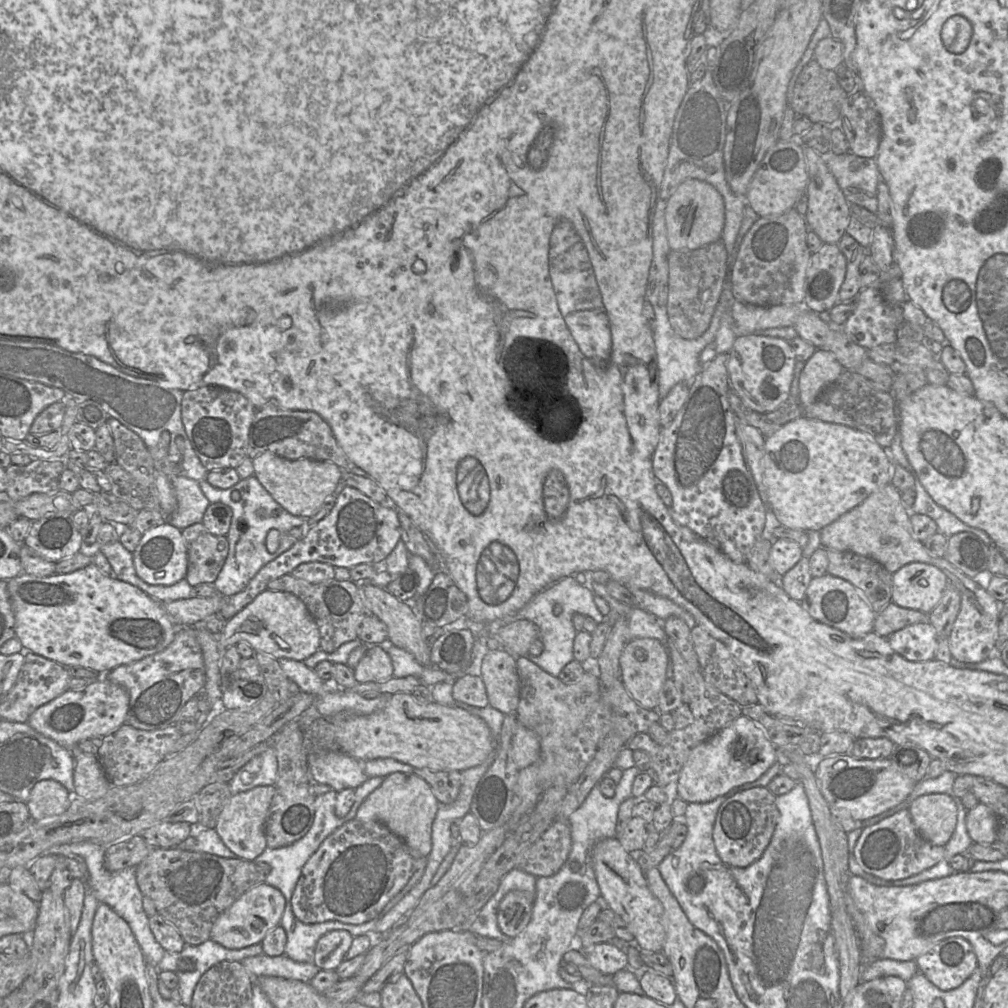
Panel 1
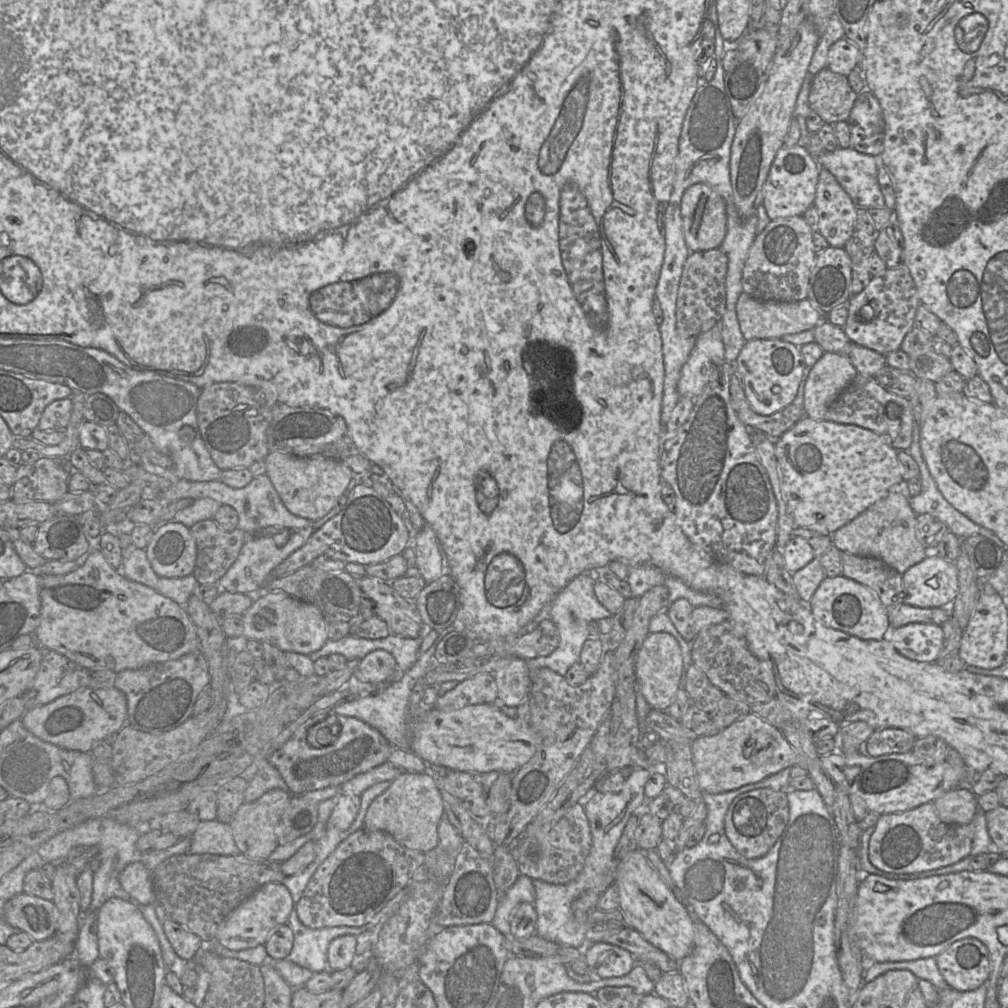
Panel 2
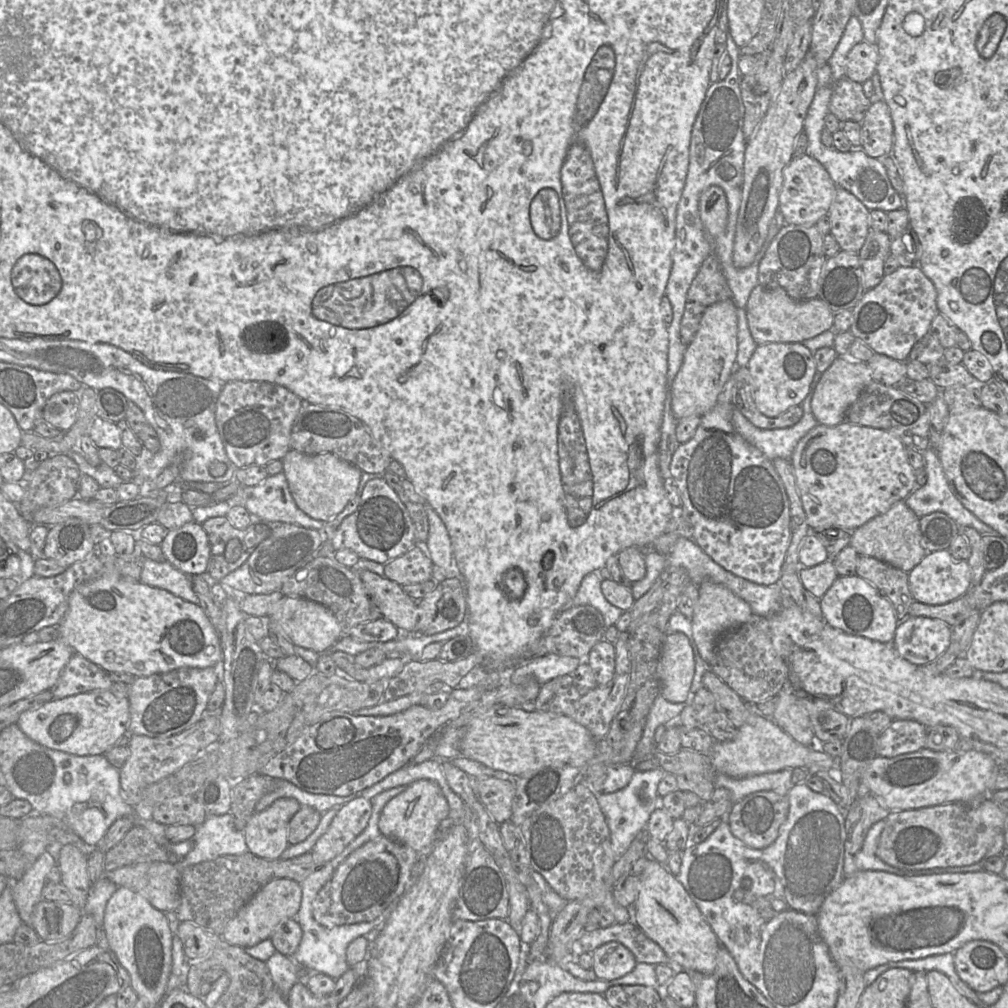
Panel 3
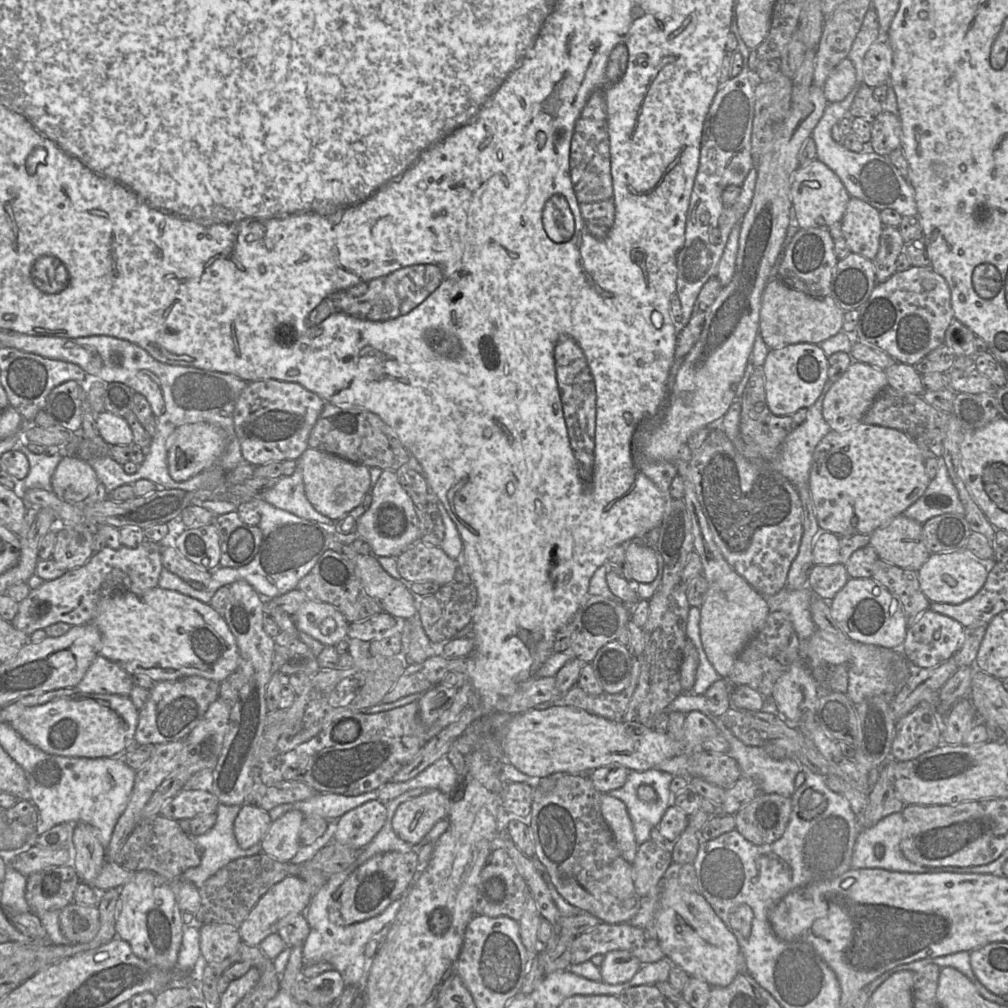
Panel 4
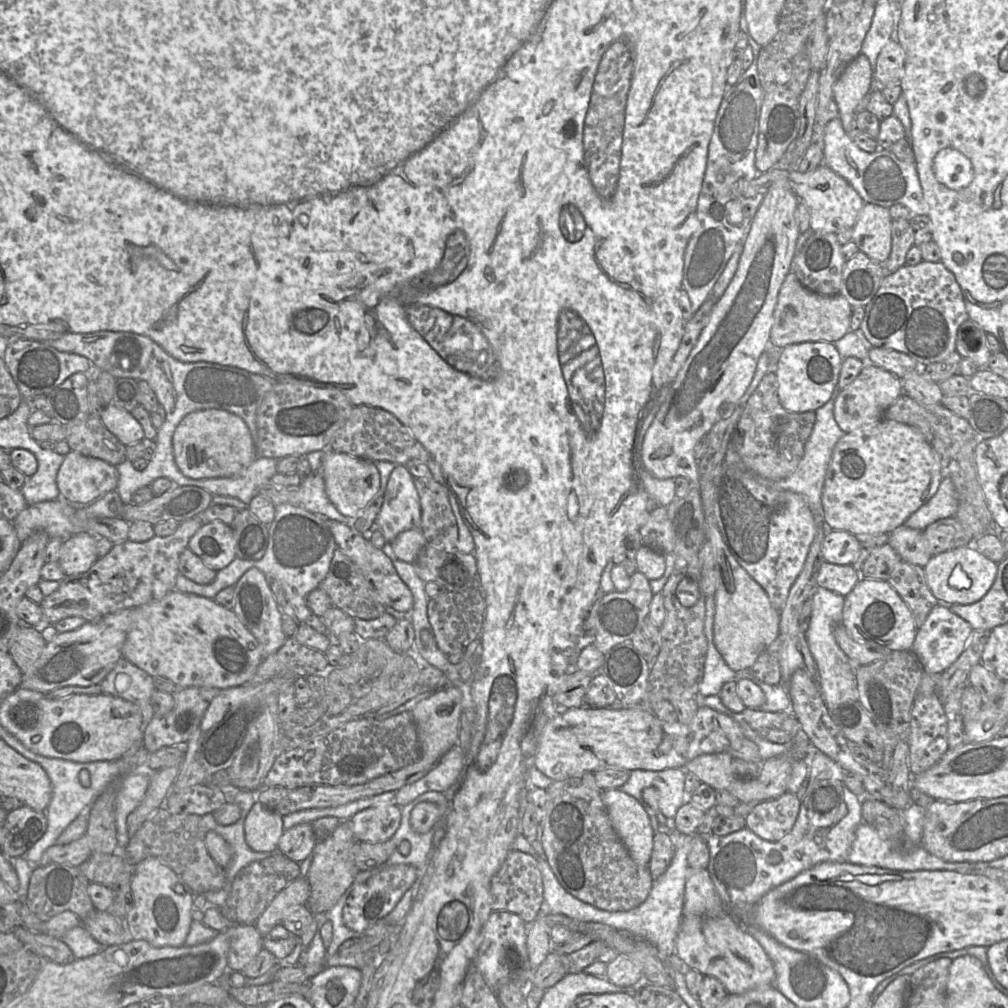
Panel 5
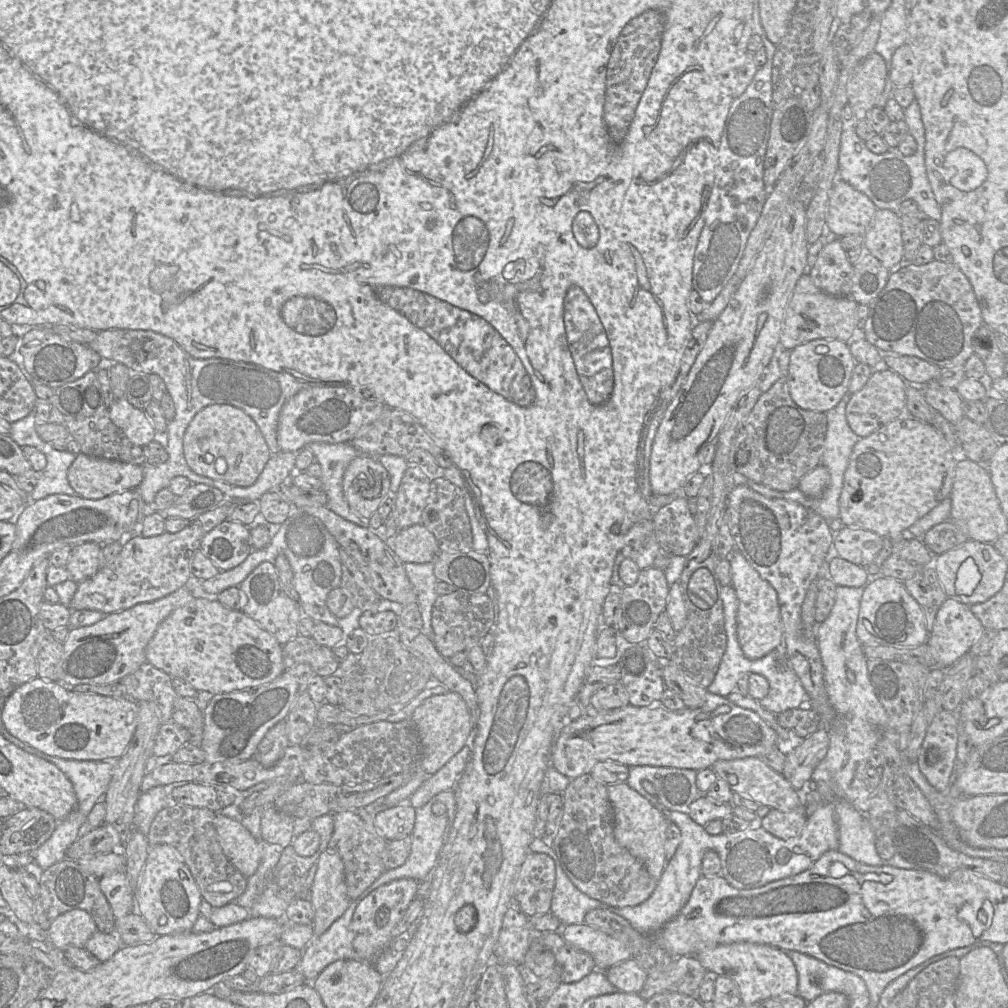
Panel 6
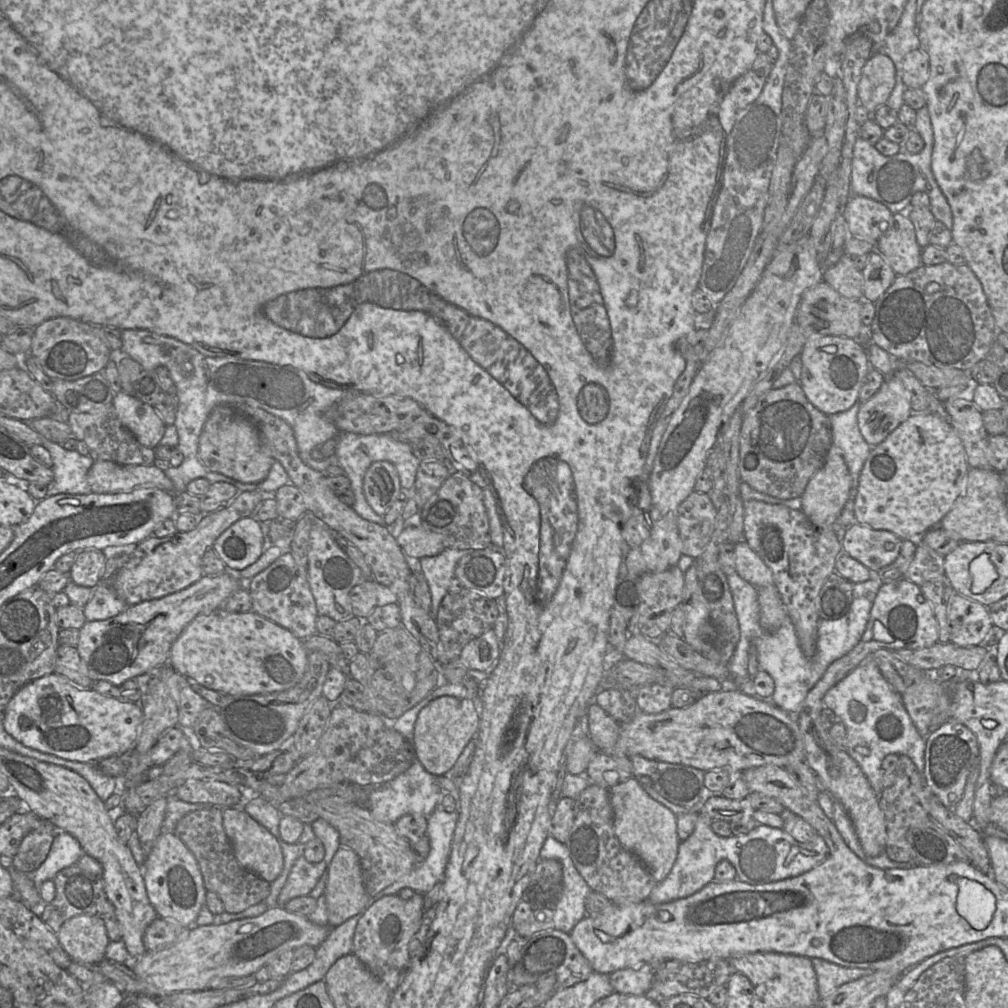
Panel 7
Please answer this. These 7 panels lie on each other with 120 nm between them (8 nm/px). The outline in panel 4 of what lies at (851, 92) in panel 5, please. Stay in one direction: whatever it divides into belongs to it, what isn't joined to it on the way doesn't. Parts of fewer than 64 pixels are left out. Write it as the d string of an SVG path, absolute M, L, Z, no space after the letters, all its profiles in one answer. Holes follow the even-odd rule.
M845 58L830 73L822 90L828 102L839 102L858 85L854 65L849 58Z

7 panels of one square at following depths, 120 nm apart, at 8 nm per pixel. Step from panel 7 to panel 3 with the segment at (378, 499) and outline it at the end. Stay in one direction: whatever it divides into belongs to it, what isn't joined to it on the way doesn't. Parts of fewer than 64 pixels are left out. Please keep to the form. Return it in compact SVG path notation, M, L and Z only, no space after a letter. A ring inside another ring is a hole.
M296 450L281 459L289 491L304 513L313 519L327 522L340 513L357 492L362 471L332 453L306 454Z

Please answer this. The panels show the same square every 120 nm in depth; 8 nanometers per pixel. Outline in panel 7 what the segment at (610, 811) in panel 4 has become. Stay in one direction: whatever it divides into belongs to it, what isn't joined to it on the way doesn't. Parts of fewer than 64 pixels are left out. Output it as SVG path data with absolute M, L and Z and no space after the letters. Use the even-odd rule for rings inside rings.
M634 777L613 786L609 792L614 815L614 831L621 846L643 862L656 883L663 881L676 861L680 845L677 815L649 796Z

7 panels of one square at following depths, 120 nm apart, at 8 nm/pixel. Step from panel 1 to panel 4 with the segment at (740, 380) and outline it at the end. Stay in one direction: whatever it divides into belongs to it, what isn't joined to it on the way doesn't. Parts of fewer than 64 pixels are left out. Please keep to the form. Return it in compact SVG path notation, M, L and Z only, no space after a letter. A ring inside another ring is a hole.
M797 343L770 349L762 368L767 405L776 416L790 415L801 408L811 407L828 380L828 356L819 345L813 343Z

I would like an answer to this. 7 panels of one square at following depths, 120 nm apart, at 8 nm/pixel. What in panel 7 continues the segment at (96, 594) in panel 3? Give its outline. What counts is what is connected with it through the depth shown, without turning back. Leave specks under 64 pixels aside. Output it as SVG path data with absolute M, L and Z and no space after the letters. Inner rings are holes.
M221 607L196 616L182 631L170 650L168 663L181 675L224 695L267 694L295 686L307 668L308 651L289 630L254 611L231 613Z

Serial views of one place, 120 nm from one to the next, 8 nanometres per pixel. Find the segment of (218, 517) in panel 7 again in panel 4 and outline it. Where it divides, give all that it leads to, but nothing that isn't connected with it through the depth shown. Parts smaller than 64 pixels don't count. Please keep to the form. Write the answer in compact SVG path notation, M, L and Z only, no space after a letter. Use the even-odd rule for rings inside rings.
M145 540L136 548L103 548L82 566L66 571L62 576L44 581L39 587L31 589L28 596L18 602L18 612L12 625L27 635L50 625L63 622L72 626L92 622L98 607L107 599L124 594L142 594L158 587L162 571L161 544Z

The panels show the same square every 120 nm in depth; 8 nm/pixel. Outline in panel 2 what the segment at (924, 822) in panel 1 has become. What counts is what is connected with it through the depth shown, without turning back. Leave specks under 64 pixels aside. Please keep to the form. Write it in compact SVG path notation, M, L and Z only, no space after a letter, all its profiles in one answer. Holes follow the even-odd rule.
M970 788L950 790L933 803L938 817L946 824L968 824L978 810L977 796Z

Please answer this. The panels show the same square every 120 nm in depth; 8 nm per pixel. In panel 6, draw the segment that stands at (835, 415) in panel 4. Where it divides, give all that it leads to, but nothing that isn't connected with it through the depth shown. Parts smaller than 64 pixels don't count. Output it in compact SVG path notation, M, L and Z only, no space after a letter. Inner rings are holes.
M884 364L873 369L874 371L865 386L853 394L846 407L847 422L859 438L869 436L881 427L907 414L906 396L909 384Z

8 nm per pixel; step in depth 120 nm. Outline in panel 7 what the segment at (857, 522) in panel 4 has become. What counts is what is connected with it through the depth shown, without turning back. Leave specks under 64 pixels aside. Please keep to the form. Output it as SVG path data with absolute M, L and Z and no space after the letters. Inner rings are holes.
M929 412L912 413L884 441L872 447L860 473L855 493L856 521L876 530L887 530L918 545L923 534L941 521L962 493L970 469L963 444L949 421Z

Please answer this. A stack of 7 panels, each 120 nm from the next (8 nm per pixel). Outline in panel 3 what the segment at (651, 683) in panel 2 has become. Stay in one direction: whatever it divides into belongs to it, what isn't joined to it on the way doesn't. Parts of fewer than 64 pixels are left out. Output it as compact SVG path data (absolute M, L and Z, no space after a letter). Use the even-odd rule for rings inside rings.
M683 633L667 635L658 664L660 695L672 703L692 704L688 698L695 672L695 658L689 639Z

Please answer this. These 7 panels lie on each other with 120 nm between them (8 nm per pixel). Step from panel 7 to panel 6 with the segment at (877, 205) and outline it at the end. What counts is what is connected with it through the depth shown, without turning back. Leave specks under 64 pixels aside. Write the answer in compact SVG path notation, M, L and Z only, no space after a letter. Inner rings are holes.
M837 179L829 193L827 232L836 237L864 235L877 209L866 194Z

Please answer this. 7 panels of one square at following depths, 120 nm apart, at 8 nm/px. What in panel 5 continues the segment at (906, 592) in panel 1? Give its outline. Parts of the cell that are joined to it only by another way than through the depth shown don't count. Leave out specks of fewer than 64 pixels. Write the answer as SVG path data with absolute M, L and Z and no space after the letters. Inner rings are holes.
M963 546L933 555L924 570L927 584L940 604L968 605L979 601L988 593L996 579L998 564L973 546Z

